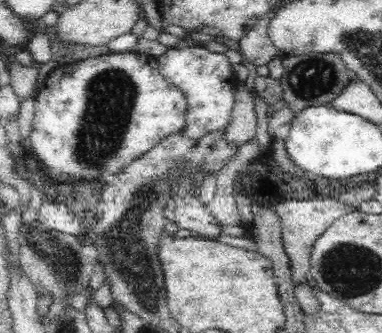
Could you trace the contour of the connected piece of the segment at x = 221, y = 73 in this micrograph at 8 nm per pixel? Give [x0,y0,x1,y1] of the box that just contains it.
[157,45,235,138]

